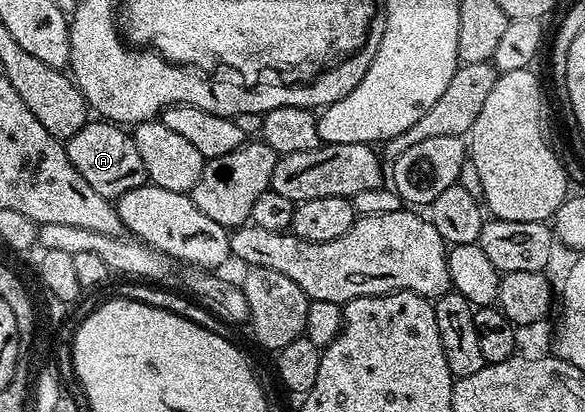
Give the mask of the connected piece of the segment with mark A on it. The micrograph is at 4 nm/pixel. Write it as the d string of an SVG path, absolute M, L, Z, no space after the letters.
M90 120L86 122L83 128L79 128L79 132L75 132L75 136L68 138L64 147L75 172L79 172L79 176L83 176L83 180L87 180L87 184L91 184L91 188L95 188L95 192L99 192L99 196L116 200L122 198L127 192L131 192L131 188L146 185L147 179L143 168L143 160L139 157L139 152L135 148L133 135L128 129L122 128L116 122Z

